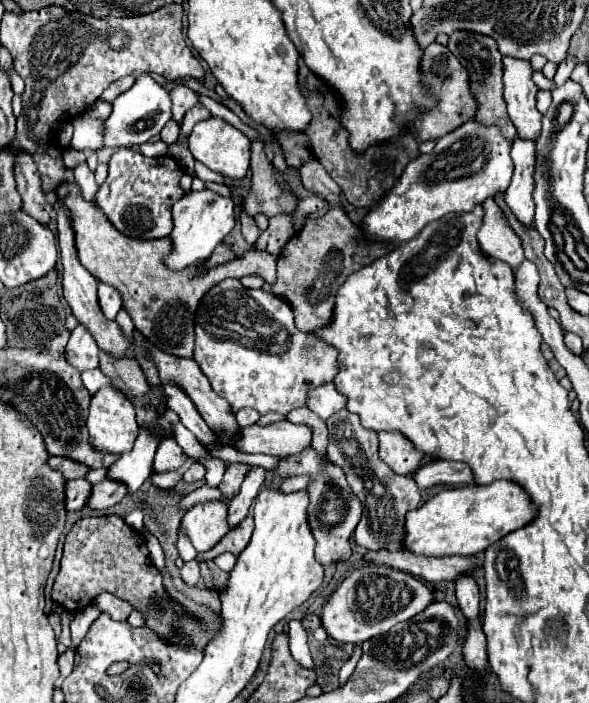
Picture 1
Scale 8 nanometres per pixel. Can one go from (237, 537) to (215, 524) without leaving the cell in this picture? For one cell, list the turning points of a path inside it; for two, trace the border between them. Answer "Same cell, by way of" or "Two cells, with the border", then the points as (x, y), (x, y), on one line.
Two cells, with the border (199, 553), (206, 553), (209, 552), (212, 548), (214, 548), (214, 546), (216, 546), (216, 544), (218, 544), (218, 542), (230, 531), (231, 527)

